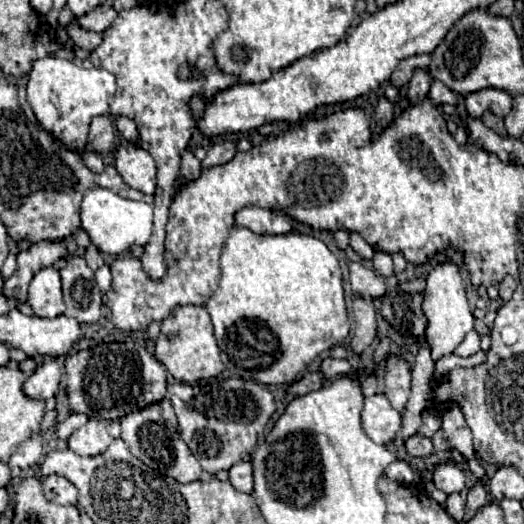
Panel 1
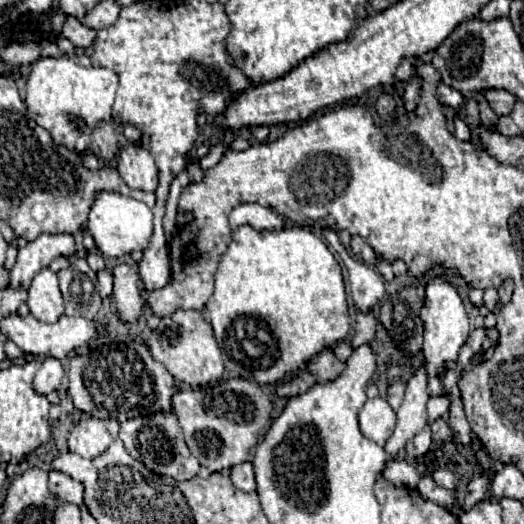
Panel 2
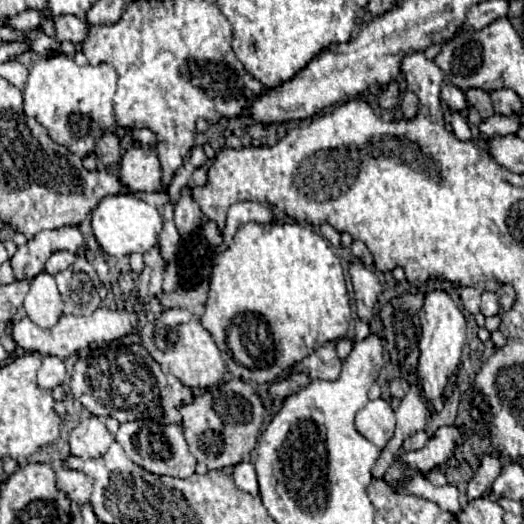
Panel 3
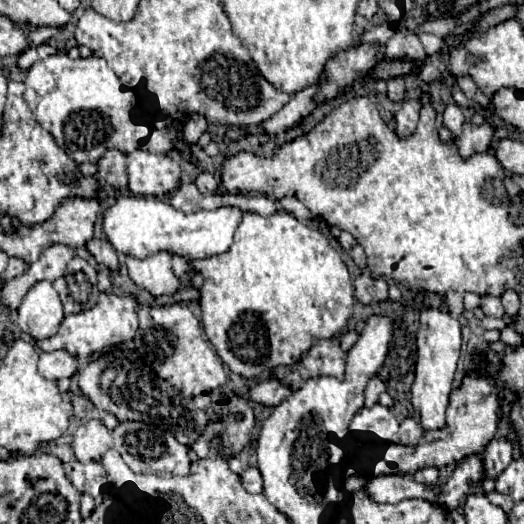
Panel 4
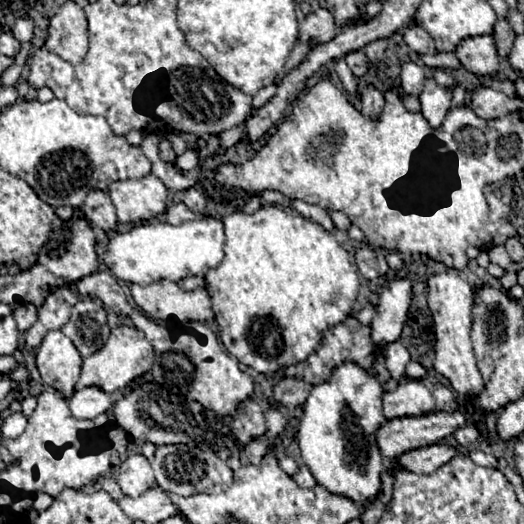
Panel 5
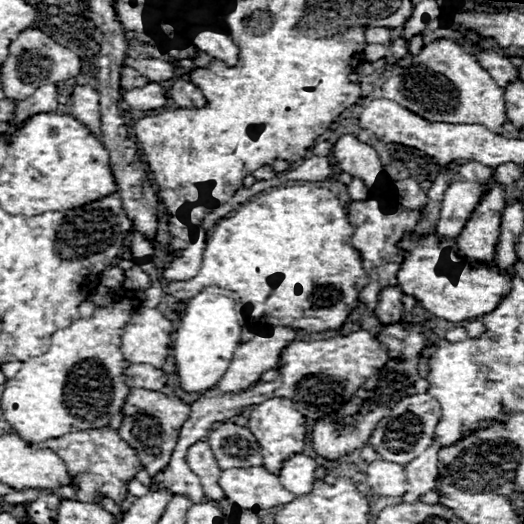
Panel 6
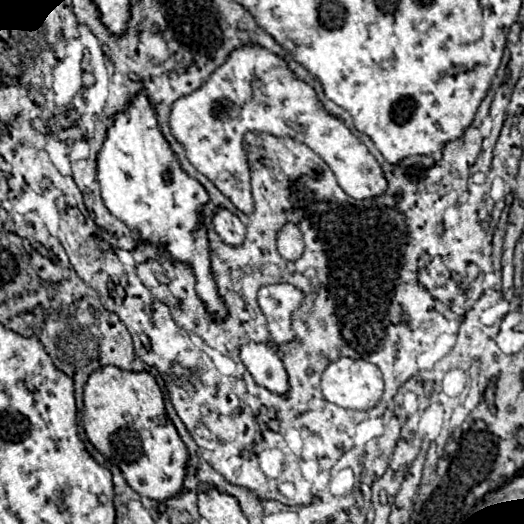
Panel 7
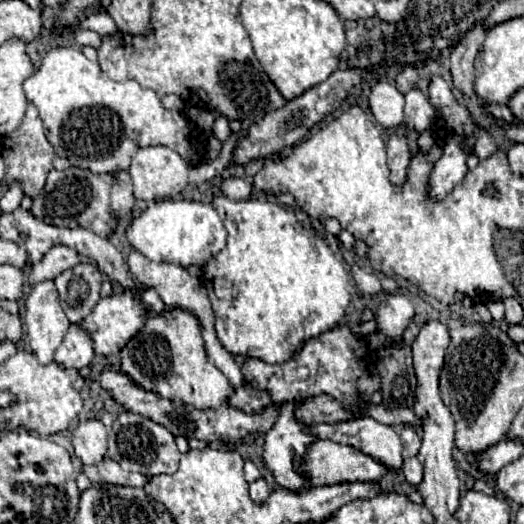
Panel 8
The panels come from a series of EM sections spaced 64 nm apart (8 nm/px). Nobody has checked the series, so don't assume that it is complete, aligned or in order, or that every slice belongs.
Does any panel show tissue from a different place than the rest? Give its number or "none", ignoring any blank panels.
7

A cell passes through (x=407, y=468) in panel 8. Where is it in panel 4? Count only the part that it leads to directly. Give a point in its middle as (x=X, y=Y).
(x=427, y=476)

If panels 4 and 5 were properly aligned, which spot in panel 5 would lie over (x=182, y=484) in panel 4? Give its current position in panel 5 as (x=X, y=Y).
(x=233, y=496)

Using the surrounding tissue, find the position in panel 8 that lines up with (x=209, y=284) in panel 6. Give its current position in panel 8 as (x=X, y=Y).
(x=226, y=217)

